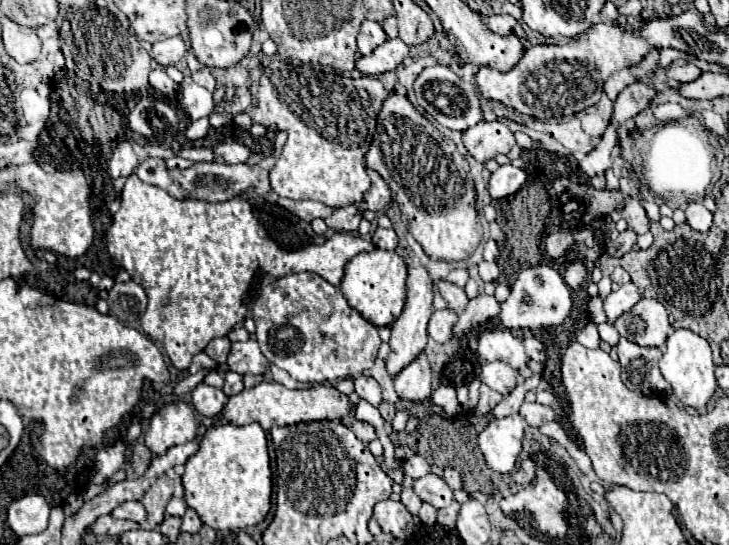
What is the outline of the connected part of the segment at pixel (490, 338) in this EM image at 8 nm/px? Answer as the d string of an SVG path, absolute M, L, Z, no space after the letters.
M485 331L479 337L477 347L479 359L487 361L503 361L513 369L521 369L527 365L527 353L523 349L523 339L511 335L511 331Z

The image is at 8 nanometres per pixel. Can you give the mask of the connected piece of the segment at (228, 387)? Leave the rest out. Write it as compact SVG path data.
M235 371L225 373L223 393L225 393L227 397L231 397L231 395L237 395L237 393L241 393L241 391L243 391L243 377L241 377L239 373L235 373Z

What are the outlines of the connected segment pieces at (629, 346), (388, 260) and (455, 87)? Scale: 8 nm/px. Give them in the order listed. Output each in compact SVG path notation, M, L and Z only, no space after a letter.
M625 337L619 339L617 345L619 363L621 363L621 379L631 391L669 391L671 385L663 379L659 371L661 349L657 347L641 347L637 343L627 341Z
M373 249L369 253L355 255L347 267L341 281L341 291L351 307L355 307L367 321L375 323L377 327L391 325L403 311L405 295L407 295L407 265L397 251L383 251Z
M445 65L425 67L413 83L413 93L417 97L417 107L443 127L449 127L455 131L465 131L481 121L479 95L477 95L475 85L463 81Z

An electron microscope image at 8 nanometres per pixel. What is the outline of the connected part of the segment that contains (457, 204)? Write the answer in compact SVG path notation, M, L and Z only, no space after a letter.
M391 93L385 99L365 163L385 179L409 233L431 259L457 263L477 249L483 227L475 211L475 187L469 165L459 157L455 143L443 137L407 97Z

